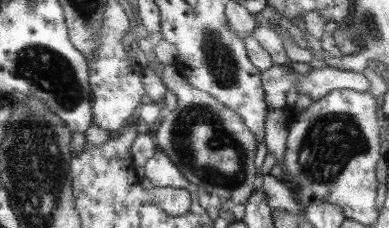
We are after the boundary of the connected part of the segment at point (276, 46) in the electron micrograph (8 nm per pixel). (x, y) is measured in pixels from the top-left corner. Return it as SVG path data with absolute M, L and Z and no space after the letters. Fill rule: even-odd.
M256 25L256 27L253 28L252 36L261 48L267 51L273 64L280 66L285 65L299 74L305 74L311 70L309 64L291 62L287 58L283 49L282 40L272 28L266 25Z

